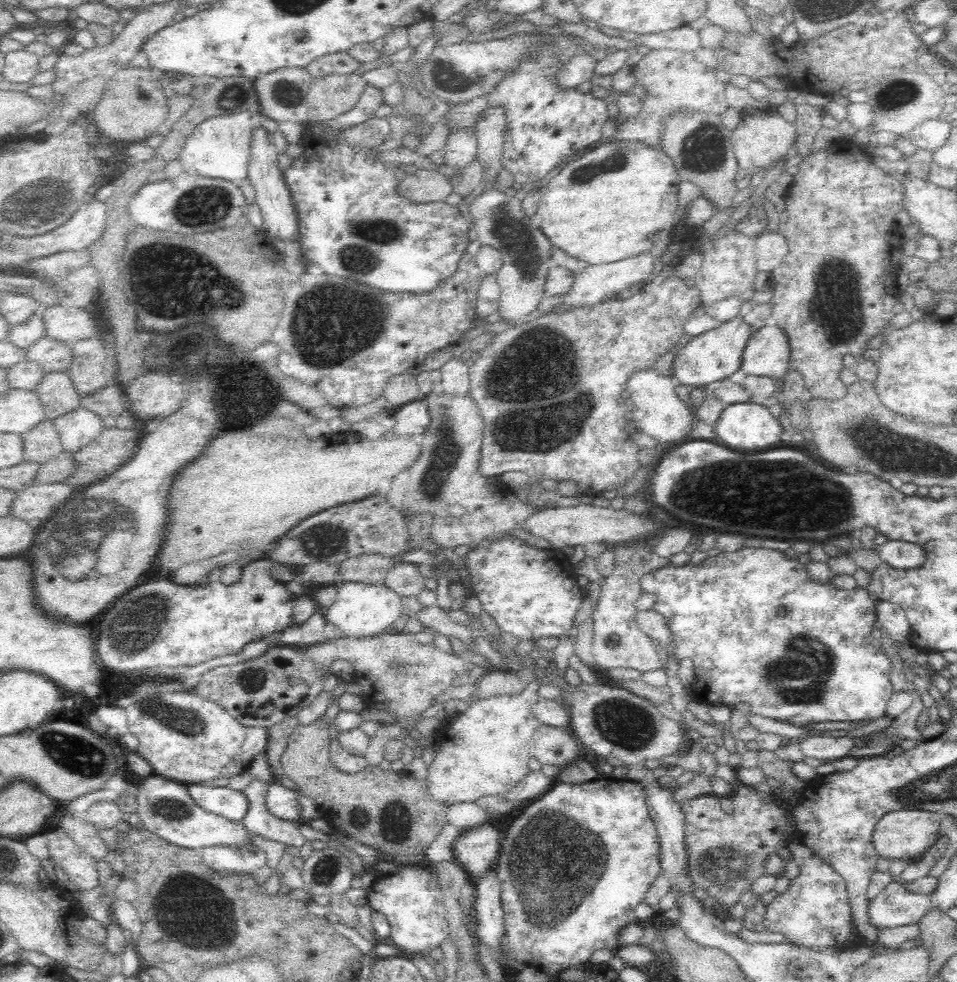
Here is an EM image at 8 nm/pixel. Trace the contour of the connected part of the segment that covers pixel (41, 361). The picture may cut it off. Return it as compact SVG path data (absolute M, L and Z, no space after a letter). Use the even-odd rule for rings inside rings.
M40 338L25 350L25 358L36 362L46 373L64 372L70 367L71 346Z

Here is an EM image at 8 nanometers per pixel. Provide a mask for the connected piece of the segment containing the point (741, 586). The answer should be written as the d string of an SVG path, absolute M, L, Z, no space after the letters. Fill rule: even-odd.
M742 547L740 550L720 553L717 556L708 557L699 565L675 567L663 564L658 570L649 572L640 578L640 591L642 594L654 594L656 601L650 609L662 615L666 625L672 633L672 644L668 650L668 656L679 664L684 658L690 658L693 662L695 680L688 687L690 694L695 699L704 700L707 705L722 703L730 708L737 704L750 706L749 714L758 714L766 718L774 718L796 726L818 724L818 722L858 722L858 720L872 720L884 716L887 702L894 690L890 684L891 662L879 647L869 645L864 638L873 631L872 626L876 622L875 605L868 597L868 590L858 586L856 589L844 590L833 581L828 584L818 584L808 575L806 565L796 561L796 558L786 558L783 552L767 548ZM778 608L788 608L790 612L786 616L778 616Z

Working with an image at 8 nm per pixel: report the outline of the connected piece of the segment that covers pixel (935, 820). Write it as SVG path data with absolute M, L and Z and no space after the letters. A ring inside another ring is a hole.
M898 810L886 814L873 832L873 844L877 856L883 856L888 860L918 859L921 854L930 849L939 836L941 818L938 813L930 813L924 810Z

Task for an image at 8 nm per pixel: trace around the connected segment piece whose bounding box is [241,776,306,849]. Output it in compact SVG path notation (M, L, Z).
M251 776L250 784L244 788L248 798L249 810L241 820L246 829L254 836L274 840L287 846L301 848L306 840L300 834L299 822L277 820L266 807L266 794L271 781L264 782Z

